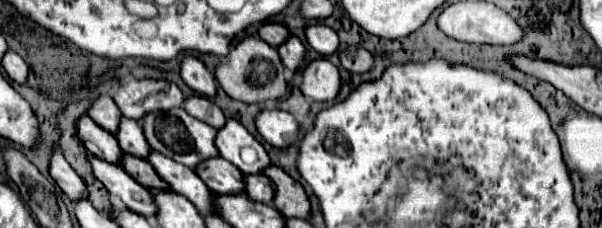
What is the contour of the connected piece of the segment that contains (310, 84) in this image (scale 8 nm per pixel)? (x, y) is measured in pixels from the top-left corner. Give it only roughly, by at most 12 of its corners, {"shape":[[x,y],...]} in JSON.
{"shape":[[325,58],[303,70],[301,92],[315,102],[335,102],[339,70]]}

